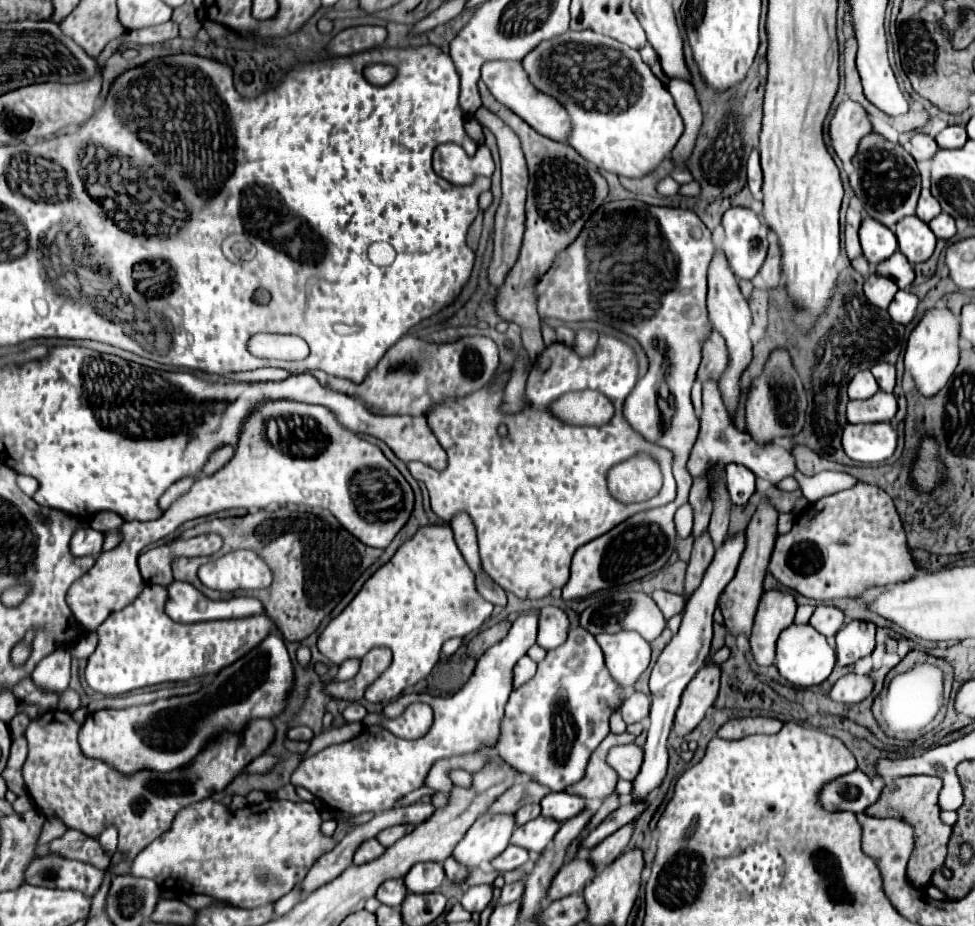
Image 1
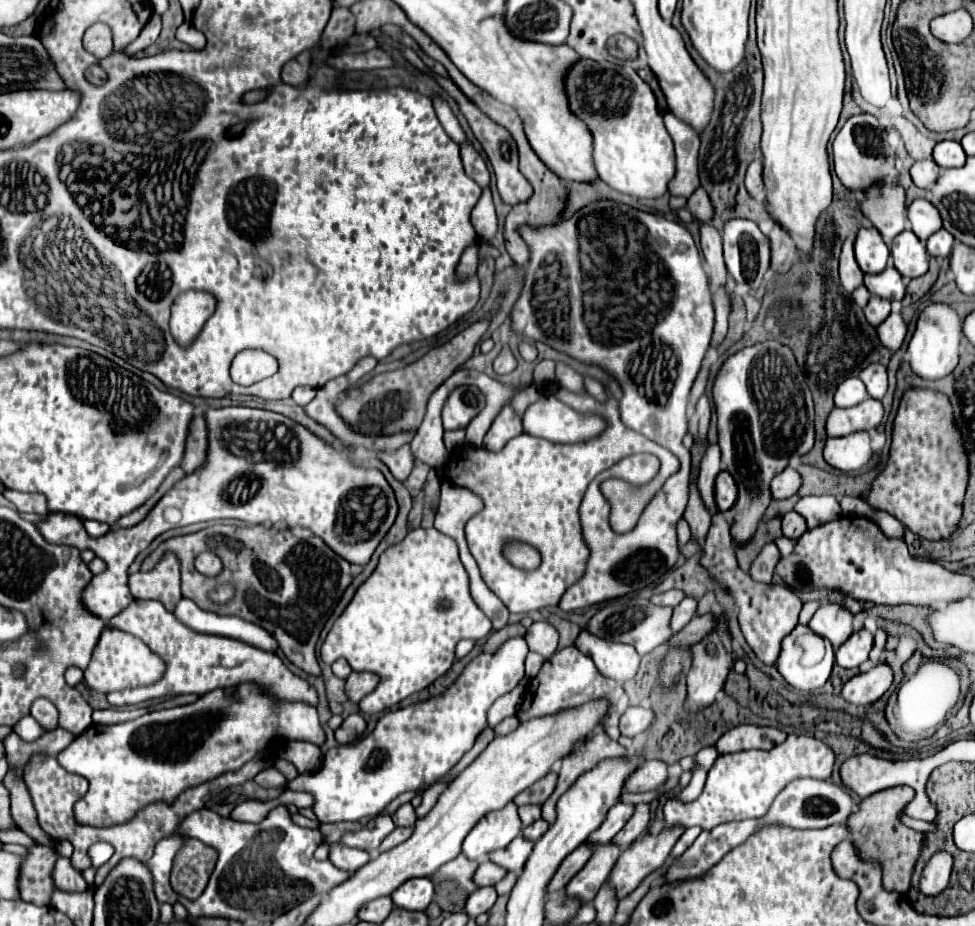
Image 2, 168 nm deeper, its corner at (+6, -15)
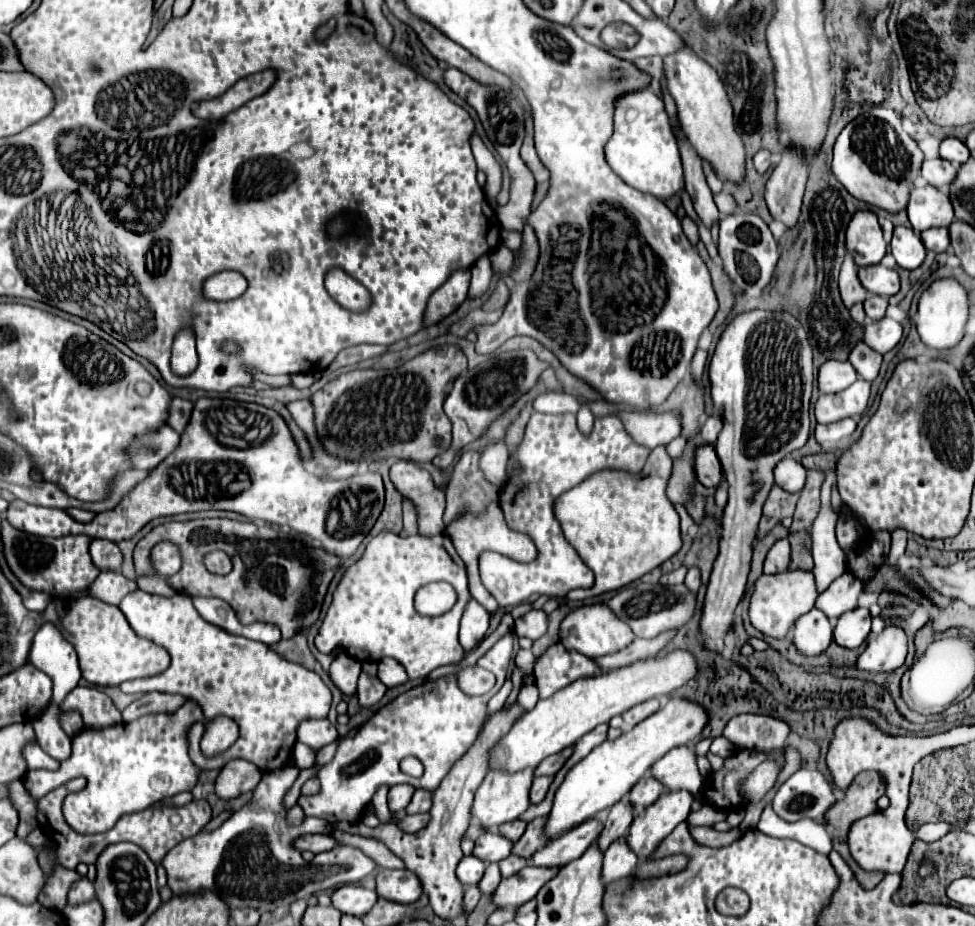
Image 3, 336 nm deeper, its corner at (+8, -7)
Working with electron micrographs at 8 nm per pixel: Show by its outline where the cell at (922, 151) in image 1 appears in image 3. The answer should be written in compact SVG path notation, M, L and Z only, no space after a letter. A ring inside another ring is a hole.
M927 159L921 167L921 175L937 189L947 189L947 183L955 177L957 165L943 159Z

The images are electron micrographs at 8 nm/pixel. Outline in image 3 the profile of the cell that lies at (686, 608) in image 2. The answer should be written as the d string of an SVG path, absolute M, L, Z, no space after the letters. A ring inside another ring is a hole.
M691 567L687 577L685 577L685 587L691 591L691 593L697 593L699 591L699 585L701 585L701 577L699 577L699 569L697 567Z

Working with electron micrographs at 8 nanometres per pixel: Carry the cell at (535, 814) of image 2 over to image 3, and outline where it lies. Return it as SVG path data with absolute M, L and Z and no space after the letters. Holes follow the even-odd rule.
M543 777L543 779L535 779L535 781L533 781L531 793L529 793L529 801L531 801L531 805L537 805L537 803L543 801L543 797L545 797L545 793L547 793L551 781L553 781L553 777Z

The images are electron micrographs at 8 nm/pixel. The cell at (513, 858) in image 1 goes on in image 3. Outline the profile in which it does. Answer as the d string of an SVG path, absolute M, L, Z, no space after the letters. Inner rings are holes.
M475 855L463 857L457 867L457 877L463 885L477 885L481 881L485 869L487 869L487 863L481 861L479 857L475 857Z

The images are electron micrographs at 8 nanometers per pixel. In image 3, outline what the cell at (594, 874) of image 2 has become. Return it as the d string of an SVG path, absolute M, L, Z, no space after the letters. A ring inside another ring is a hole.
M619 801L615 807L609 809L609 815L607 815L607 821L605 821L607 827L603 829L603 835L599 835L597 847L601 851L605 851L613 841L625 837L629 827L631 827L631 821L633 821L631 807L627 807L627 803L623 803L623 801Z

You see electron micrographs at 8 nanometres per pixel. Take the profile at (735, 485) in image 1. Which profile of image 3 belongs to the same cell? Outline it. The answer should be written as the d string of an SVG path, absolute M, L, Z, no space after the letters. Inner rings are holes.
M701 445L699 451L695 451L695 473L699 483L705 485L707 489L717 489L721 485L723 469L713 447Z

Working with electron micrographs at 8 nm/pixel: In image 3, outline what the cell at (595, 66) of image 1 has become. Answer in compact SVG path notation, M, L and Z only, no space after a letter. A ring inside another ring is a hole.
M641 87L623 93L613 103L613 135L605 143L609 167L633 189L667 199L683 189L683 169L677 141L671 133L663 101L649 89Z

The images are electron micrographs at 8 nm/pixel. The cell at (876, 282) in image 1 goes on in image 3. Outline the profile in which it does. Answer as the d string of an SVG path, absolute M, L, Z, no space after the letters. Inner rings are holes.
M867 295L867 299L865 299L865 313L867 313L869 319L877 321L877 319L885 317L885 311L887 311L887 299L885 297Z

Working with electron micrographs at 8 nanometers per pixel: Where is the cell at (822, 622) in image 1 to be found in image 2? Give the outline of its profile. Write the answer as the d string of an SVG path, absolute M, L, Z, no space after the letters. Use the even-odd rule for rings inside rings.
M825 603L815 611L813 619L809 621L809 627L817 635L829 639L831 645L837 649L853 633L851 623L853 623L853 613L849 609L835 603Z

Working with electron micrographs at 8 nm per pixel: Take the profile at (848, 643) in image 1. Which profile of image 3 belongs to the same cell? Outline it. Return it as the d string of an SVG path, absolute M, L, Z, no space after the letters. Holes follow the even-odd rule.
M853 609L839 617L833 639L843 649L857 649L871 633L871 615L867 609Z

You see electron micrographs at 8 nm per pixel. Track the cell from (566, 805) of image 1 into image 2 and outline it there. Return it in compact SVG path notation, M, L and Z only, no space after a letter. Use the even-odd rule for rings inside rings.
M539 819L539 821L535 821L535 823L531 823L529 827L523 829L523 837L529 839L529 841L537 841L547 829L549 829L549 823L543 821L543 819Z

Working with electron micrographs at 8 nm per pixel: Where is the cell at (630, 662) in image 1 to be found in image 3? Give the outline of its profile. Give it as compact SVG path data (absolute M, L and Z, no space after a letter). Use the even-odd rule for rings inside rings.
M585 605L579 607L575 611L571 611L563 623L561 623L561 631L559 631L559 641L565 647L577 649L579 653L587 655L587 657L603 657L609 653L617 653L625 647L629 647L635 639L633 631L627 627L627 623L615 619L615 615L611 615L611 609L607 605Z

